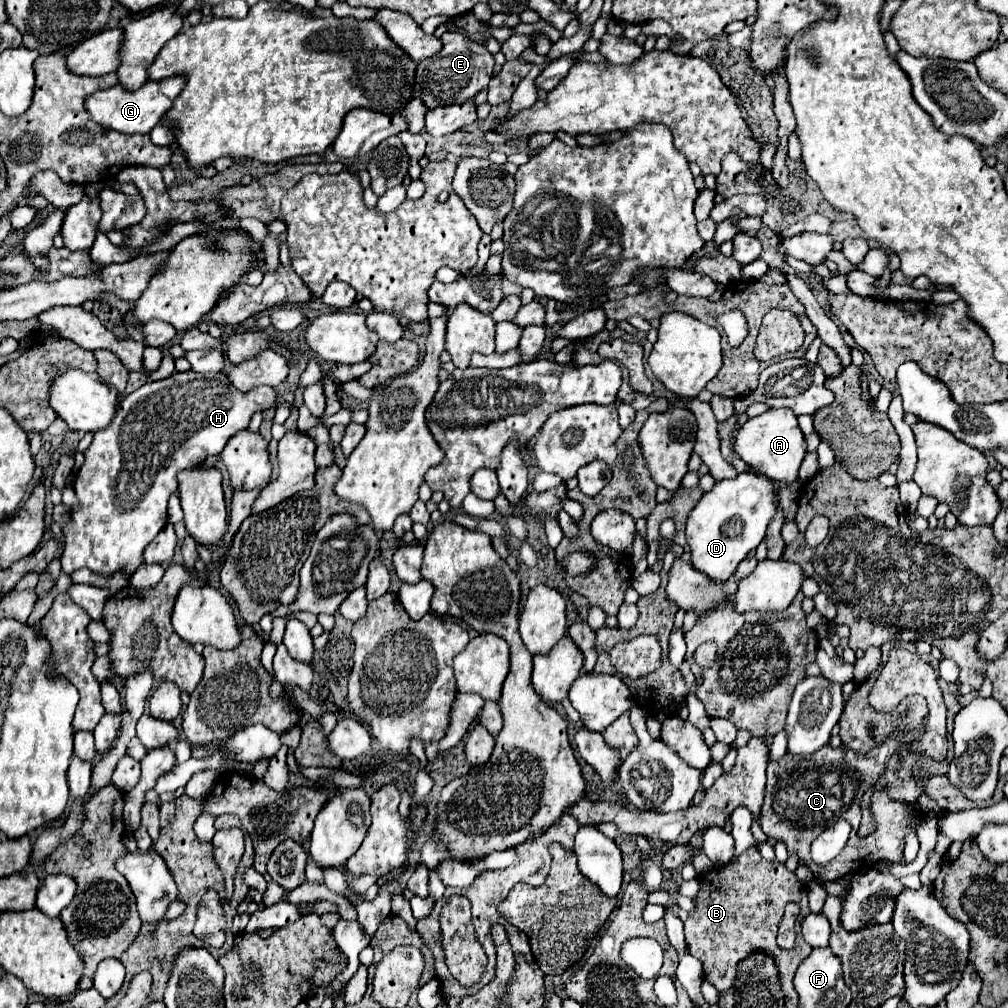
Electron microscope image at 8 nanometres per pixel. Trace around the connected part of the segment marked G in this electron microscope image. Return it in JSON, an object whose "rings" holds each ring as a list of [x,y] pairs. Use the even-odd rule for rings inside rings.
{"rings":[[[168,76],[162,80],[148,80],[138,90],[126,90],[124,86],[116,84],[108,90],[98,90],[86,98],[86,110],[90,112],[92,120],[104,124],[116,132],[124,134],[148,134],[162,116],[172,108],[174,98],[186,86],[186,76]]]}

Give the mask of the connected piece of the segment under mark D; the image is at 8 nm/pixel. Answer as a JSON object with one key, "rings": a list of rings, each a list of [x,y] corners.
{"rings":[[[744,472],[732,480],[720,480],[690,510],[686,520],[686,544],[690,546],[690,564],[714,582],[726,582],[736,566],[754,550],[776,514],[778,490],[766,476]]]}

